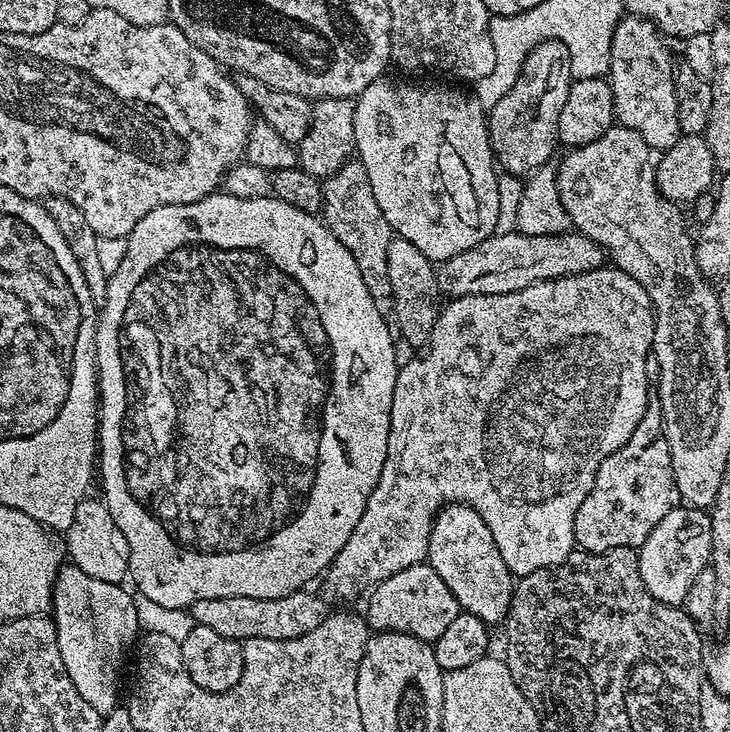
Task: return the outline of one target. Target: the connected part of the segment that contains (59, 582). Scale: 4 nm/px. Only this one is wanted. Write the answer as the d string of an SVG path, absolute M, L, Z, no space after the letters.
M73 574L56 577L56 589L52 591L50 615L56 623L58 650L66 666L74 690L82 699L90 702L101 714L113 712L120 696L120 671L124 668L124 655L137 643L142 629L138 622L138 610L133 593L120 584Z

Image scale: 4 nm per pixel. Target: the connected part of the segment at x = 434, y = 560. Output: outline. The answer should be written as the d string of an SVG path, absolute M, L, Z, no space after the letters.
M445 504L432 521L426 562L438 570L438 578L450 586L450 594L454 594L463 611L482 618L489 626L507 617L514 577L494 542L494 534L490 534L490 526L478 510L468 504Z

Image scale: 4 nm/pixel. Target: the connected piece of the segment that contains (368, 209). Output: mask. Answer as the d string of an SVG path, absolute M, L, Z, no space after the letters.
M349 159L347 164L332 176L323 181L323 207L322 220L346 250L354 254L354 262L358 262L358 270L362 274L362 283L366 290L370 290L370 298L374 298L374 306L385 314L392 312L392 287L390 286L390 242L394 233L390 222L386 222L386 214L382 214L382 206L378 206L378 198L374 198L374 186L370 186L370 174L366 174L366 166L360 164L359 159Z

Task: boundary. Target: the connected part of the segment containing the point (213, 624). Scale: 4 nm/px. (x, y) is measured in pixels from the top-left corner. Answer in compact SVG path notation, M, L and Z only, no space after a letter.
M301 590L291 592L289 596L283 596L277 600L270 598L246 598L245 596L235 596L234 598L202 598L195 600L190 605L192 619L196 624L210 626L210 630L222 634L222 638L239 640L241 642L250 638L274 638L275 640L289 640L290 638L302 638L302 634L310 634L310 630L318 627L322 621L327 620L330 615L330 607L320 596L308 592L312 590Z

